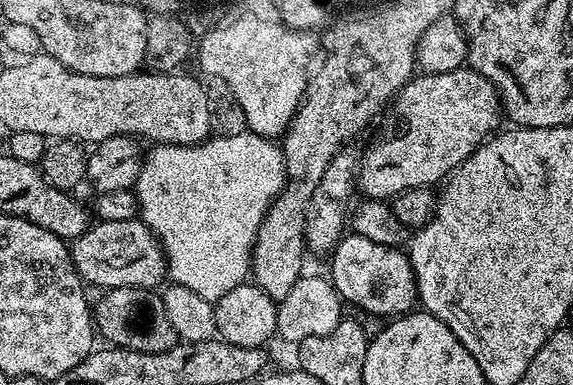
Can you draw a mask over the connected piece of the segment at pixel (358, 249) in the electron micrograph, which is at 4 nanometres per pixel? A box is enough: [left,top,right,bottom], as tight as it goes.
[329,235,418,319]

